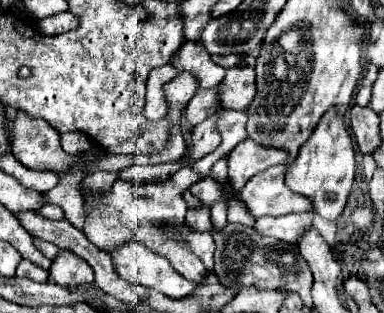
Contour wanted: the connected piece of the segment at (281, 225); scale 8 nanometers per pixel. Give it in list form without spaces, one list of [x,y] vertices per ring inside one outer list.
[[[300,213],[300,215],[282,215],[282,217],[260,217],[254,223],[254,229],[260,235],[274,237],[286,243],[298,243],[298,237],[312,227],[314,213]]]

